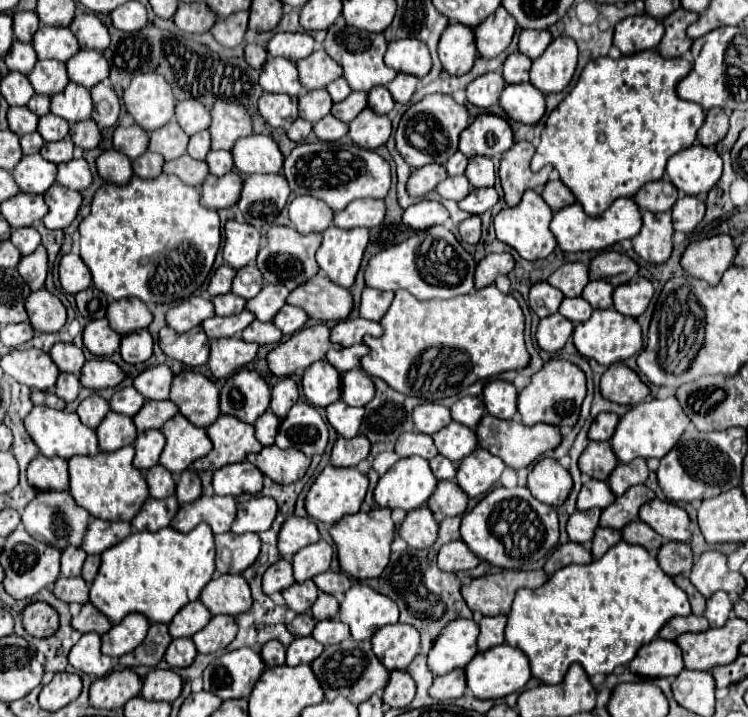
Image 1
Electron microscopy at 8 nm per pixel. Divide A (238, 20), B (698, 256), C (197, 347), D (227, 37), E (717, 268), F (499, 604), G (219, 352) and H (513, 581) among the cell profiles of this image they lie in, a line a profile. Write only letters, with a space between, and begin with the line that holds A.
A D
B E
C
F H
G

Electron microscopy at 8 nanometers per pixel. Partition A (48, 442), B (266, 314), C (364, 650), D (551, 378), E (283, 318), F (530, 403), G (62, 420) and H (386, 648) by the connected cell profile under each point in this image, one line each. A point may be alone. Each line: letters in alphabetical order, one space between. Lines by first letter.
A G
B
C
D F
E
H

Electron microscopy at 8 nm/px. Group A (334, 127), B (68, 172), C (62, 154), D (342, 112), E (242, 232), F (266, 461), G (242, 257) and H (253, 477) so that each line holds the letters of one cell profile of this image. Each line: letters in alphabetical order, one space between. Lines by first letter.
A
B
C
D
E G
F
H

